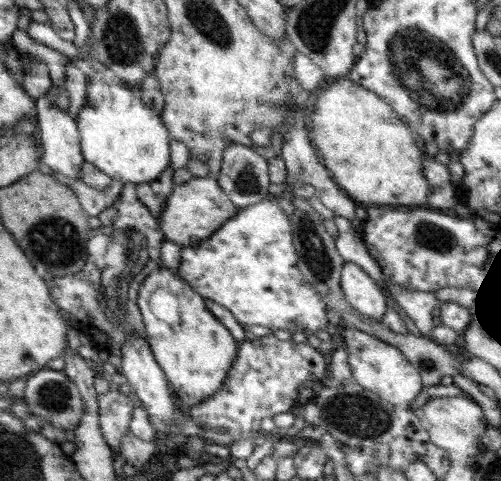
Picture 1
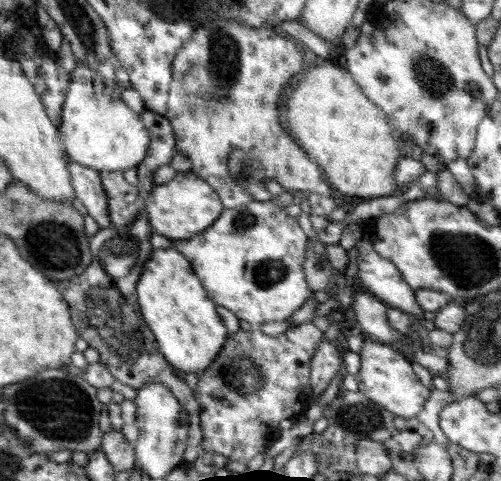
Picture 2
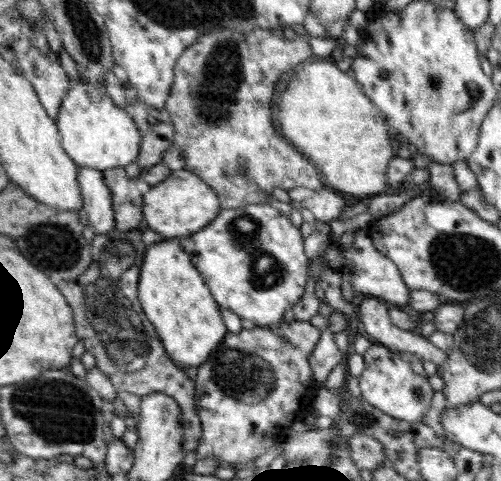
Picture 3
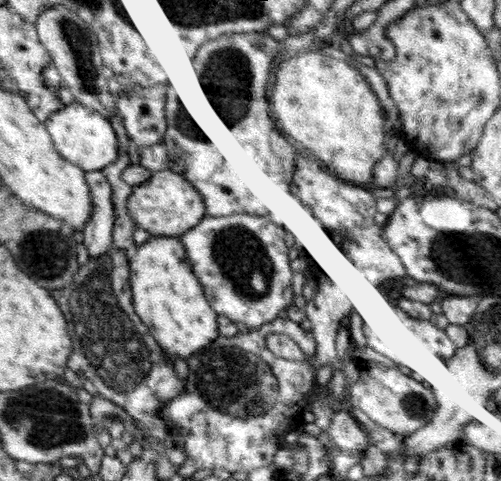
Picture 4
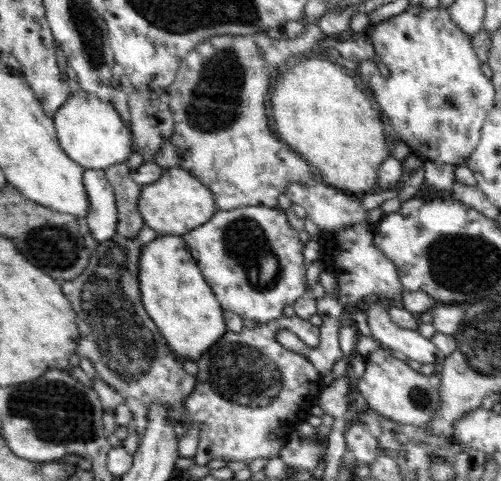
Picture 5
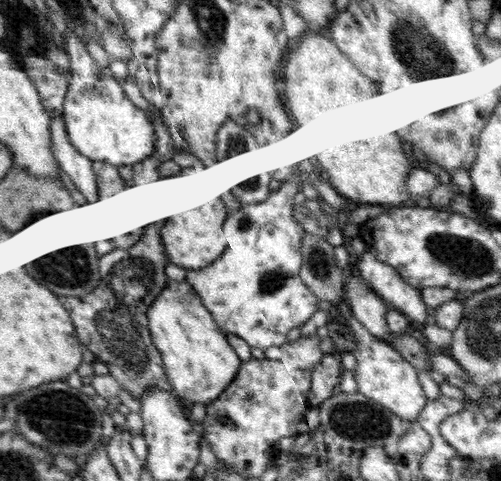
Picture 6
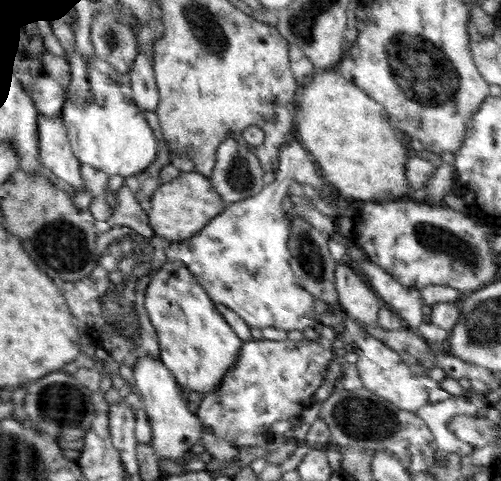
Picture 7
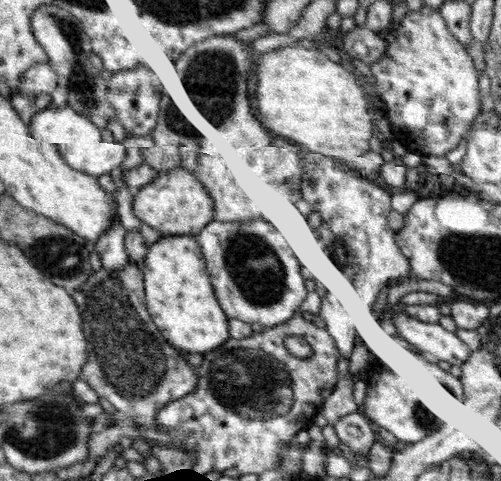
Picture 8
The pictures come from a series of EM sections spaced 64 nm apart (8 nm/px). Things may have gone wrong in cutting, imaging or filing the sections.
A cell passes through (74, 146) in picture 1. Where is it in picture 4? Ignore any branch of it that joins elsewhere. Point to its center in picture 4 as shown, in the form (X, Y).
(98, 234)

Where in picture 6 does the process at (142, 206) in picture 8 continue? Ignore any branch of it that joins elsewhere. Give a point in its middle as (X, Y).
(195, 236)

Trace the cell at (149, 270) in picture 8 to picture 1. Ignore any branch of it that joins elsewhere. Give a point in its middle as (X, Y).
(196, 353)

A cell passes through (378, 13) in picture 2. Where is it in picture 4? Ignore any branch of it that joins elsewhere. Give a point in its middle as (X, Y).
(447, 91)

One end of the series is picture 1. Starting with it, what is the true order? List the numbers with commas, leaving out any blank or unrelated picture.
1, 7, 6, 2, 3, 5, 4, 8

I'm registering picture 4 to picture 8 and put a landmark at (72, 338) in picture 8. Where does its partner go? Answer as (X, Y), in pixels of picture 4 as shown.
(57, 337)

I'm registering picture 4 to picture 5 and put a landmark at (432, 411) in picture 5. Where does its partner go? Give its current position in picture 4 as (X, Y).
(427, 415)

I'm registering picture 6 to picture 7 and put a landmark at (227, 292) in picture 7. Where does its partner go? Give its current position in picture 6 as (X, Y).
(231, 317)

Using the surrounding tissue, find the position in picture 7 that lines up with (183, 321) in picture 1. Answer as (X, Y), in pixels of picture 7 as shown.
(191, 324)

